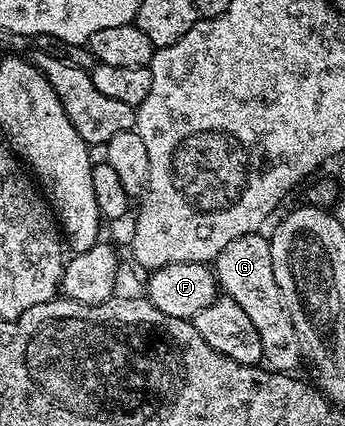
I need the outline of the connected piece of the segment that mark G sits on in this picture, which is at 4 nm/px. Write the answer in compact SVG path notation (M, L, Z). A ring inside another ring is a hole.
M261 232L249 233L228 243L228 247L224 247L224 251L214 258L212 268L219 290L240 303L240 307L244 307L244 315L252 319L252 327L256 327L256 335L260 335L262 361L279 373L293 374L303 355L296 339L296 327L292 327L292 319L282 302L280 287L276 287L276 275L272 275L269 236Z

